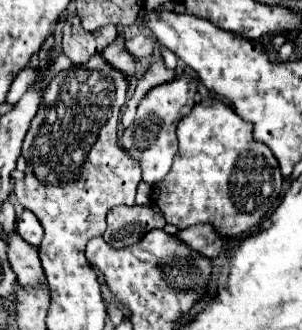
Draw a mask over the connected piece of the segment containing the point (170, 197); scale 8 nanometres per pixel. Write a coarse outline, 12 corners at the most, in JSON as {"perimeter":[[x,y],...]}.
{"perimeter":[[211,97],[181,119],[153,203],[235,239],[273,209],[279,163]]}

